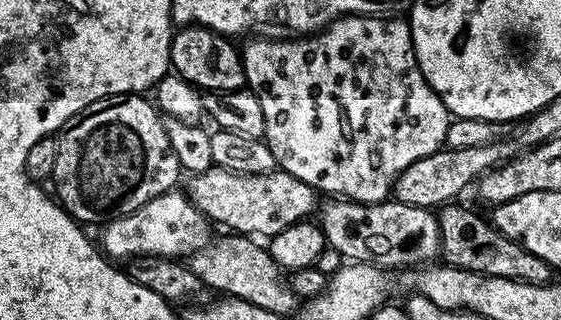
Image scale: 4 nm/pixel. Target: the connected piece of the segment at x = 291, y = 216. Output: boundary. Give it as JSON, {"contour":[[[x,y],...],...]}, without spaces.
{"contour":[[[212,165],[190,180],[189,198],[212,224],[224,223],[226,230],[252,237],[270,237],[289,229],[289,225],[304,222],[317,211],[317,192],[305,181],[281,170],[256,175],[233,173]]]}

